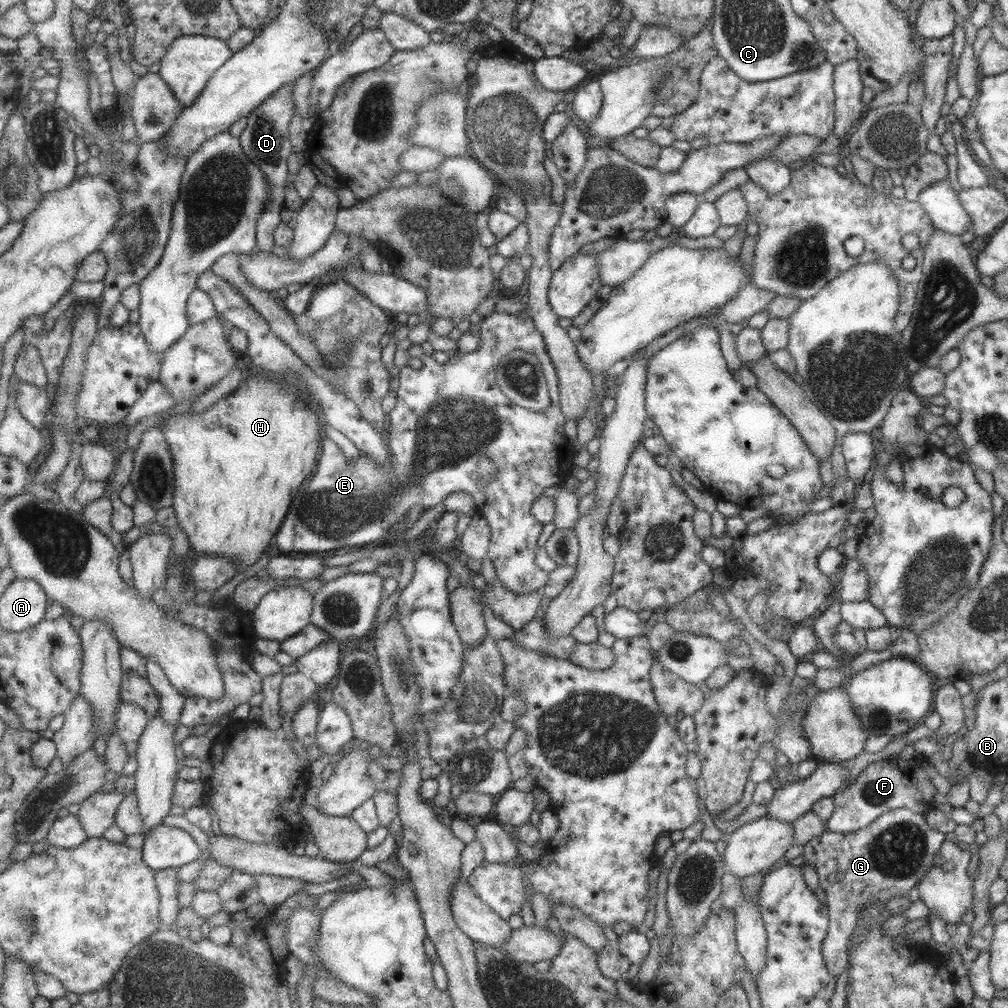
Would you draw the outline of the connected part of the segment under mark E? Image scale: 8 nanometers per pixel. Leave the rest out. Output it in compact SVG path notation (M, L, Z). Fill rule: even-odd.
M505 312L501 313L491 313L489 316L482 317L479 321L479 331L476 335L480 338L480 345L472 353L456 353L455 356L449 359L449 362L440 364L436 362L431 355L425 354L425 350L421 348L421 344L411 345L409 348L409 354L413 359L418 359L422 362L422 367L413 367L412 365L405 365L401 368L400 374L400 385L396 391L396 407L388 414L389 417L389 427L387 428L387 439L388 445L390 446L391 460L390 467L386 467L384 464L381 464L379 461L376 461L374 458L371 458L365 452L361 451L359 456L356 459L349 459L343 450L330 440L328 437L322 440L322 453L318 460L318 467L316 468L315 474L312 476L312 479L309 481L308 485L304 488L304 491L300 492L297 498L294 500L294 503L291 505L291 510L287 514L286 519L283 521L281 528L276 534L276 544L279 550L286 554L288 552L301 552L310 554L311 552L325 552L325 550L337 550L337 548L345 548L346 546L351 547L368 547L373 542L385 542L389 543L394 538L397 538L397 529L398 526L407 520L407 514L415 508L415 506L421 506L423 510L427 510L437 506L444 502L444 500L455 491L466 492L474 498L474 503L477 506L478 511L481 515L488 520L487 526L490 528L490 541L488 544L488 549L486 552L486 557L493 563L496 577L502 582L502 585L511 592L517 594L523 594L526 592L531 592L537 589L541 589L542 586L545 586L545 583L548 581L548 572L543 571L535 565L533 558L535 556L537 536L541 534L541 528L543 525L537 522L530 513L531 503L542 494L543 489L548 486L559 485L564 482L565 478L573 473L574 466L571 463L571 458L573 457L573 452L570 450L569 440L565 437L563 433L563 426L565 426L566 419L561 414L559 408L559 389L558 389L558 378L555 367L553 363L548 358L546 348L544 345L544 340L539 331L534 327L532 318L528 314L529 319L526 321L521 321L518 315L513 315ZM512 350L521 350L530 353L531 355L537 356L540 360L540 365L542 366L542 372L544 378L546 379L546 386L548 387L548 397L549 397L549 406L541 412L533 412L527 409L523 409L515 405L499 388L499 384L496 383L495 374L496 366L502 356L505 356L508 352ZM487 457L494 464L494 475L492 479L482 485L478 483L478 478L480 478L480 472L478 470L479 459Z

